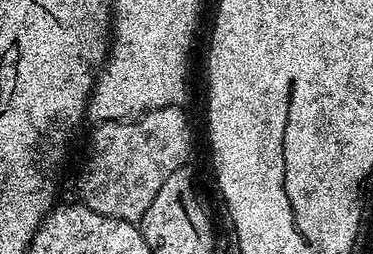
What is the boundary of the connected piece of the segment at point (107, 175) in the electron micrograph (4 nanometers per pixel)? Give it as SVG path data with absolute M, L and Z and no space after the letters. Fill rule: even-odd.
M168 105L128 121L102 121L89 137L85 166L77 177L80 204L111 219L140 223L159 187L186 164L193 133L184 108Z

